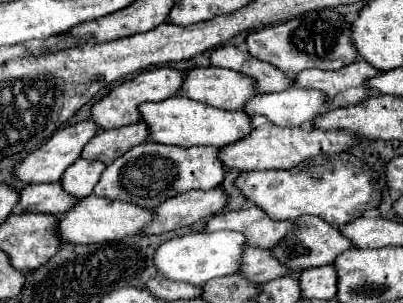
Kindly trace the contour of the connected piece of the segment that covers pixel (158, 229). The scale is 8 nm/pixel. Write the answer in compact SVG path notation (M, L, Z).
M209 189L209 191L187 191L187 193L181 193L181 195L175 195L167 201L163 201L161 205L157 205L153 211L153 219L145 225L145 231L141 233L147 233L147 235L159 235L159 233L165 233L165 231L173 231L173 229L181 229L181 227L187 227L195 221L201 221L201 219L207 219L207 217L213 217L215 213L219 213L225 205L227 197L221 189Z

